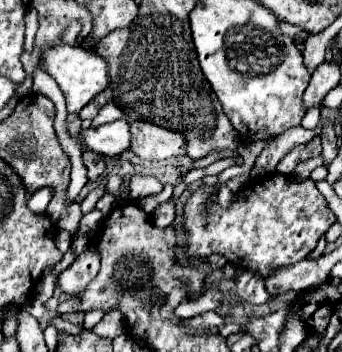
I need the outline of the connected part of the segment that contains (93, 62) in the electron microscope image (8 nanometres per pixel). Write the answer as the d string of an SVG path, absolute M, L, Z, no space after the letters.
M64 44L52 46L52 50L44 50L42 60L40 60L40 68L46 74L50 74L56 80L56 84L60 86L60 90L64 92L70 114L78 114L84 104L88 104L96 94L106 90L106 86L108 86L106 66L108 66L106 60L102 56L98 56L96 52L86 52L82 48L72 48L72 46L64 46Z

